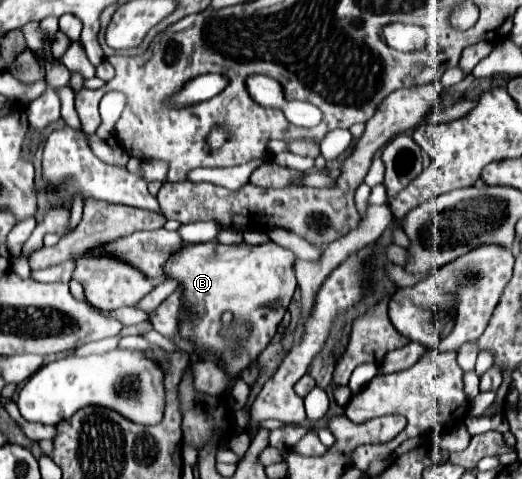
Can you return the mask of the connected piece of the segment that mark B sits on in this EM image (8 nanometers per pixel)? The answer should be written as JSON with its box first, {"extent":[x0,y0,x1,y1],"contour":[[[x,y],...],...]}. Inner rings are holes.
{"extent":[168,240,298,378],"contour":[[[216,240],[184,246],[184,252],[178,252],[172,260],[168,260],[168,278],[176,278],[180,282],[182,304],[188,312],[192,312],[192,318],[186,316],[186,324],[180,334],[194,342],[198,350],[220,356],[226,362],[226,372],[232,378],[238,378],[238,374],[268,346],[288,310],[298,286],[294,262],[294,252],[272,240],[260,246],[244,242],[224,246]],[[226,310],[234,315],[234,323],[250,324],[248,336],[237,344],[222,334],[224,326],[220,322],[220,314]]]}

